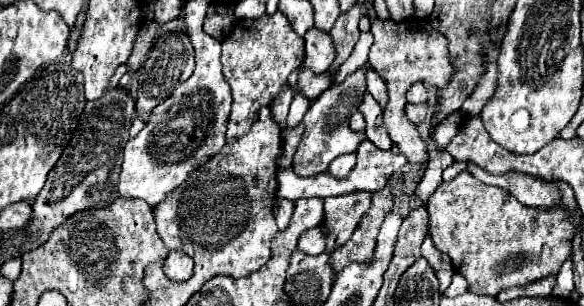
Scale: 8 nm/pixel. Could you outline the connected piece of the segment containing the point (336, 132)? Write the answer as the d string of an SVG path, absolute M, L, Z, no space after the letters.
M367 64L361 66L353 74L349 74L341 84L329 86L317 100L311 102L309 112L303 118L303 124L305 124L303 144L297 148L297 152L293 156L293 172L297 176L305 178L305 176L317 176L321 172L329 172L331 176L345 178L353 170L355 154L349 153L356 152L359 144L367 137L364 132L355 133L349 130L349 119L357 112L363 93L367 90L367 68L369 68Z

